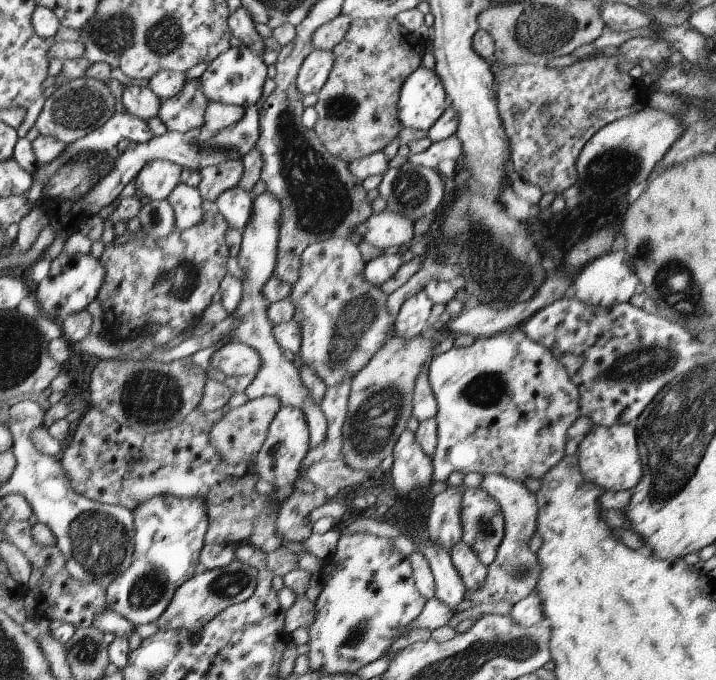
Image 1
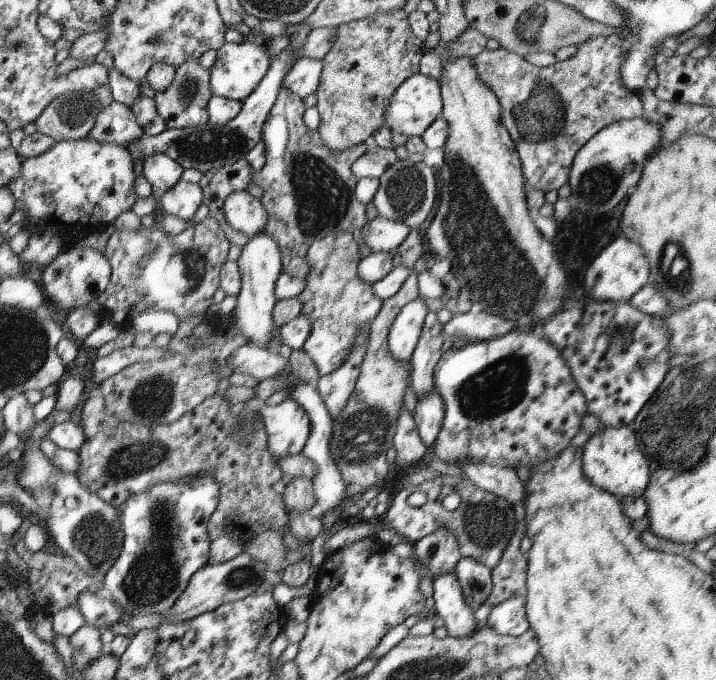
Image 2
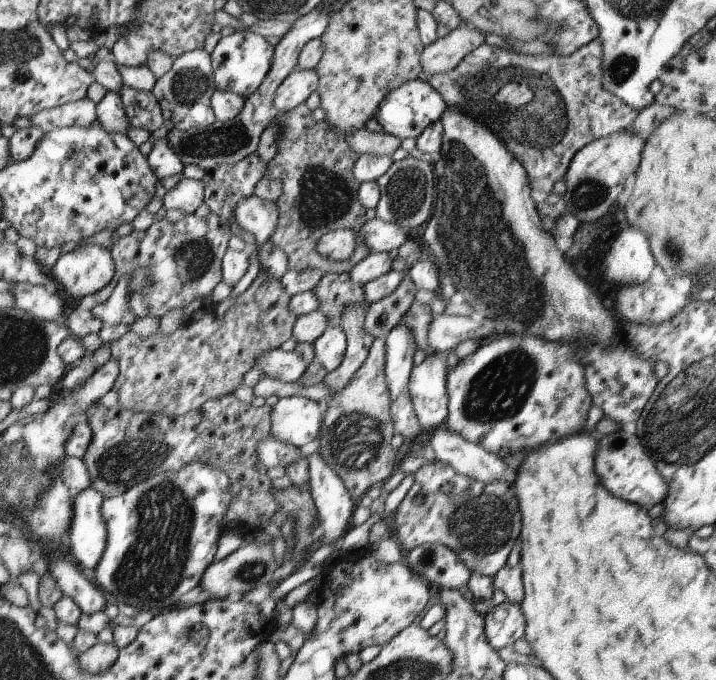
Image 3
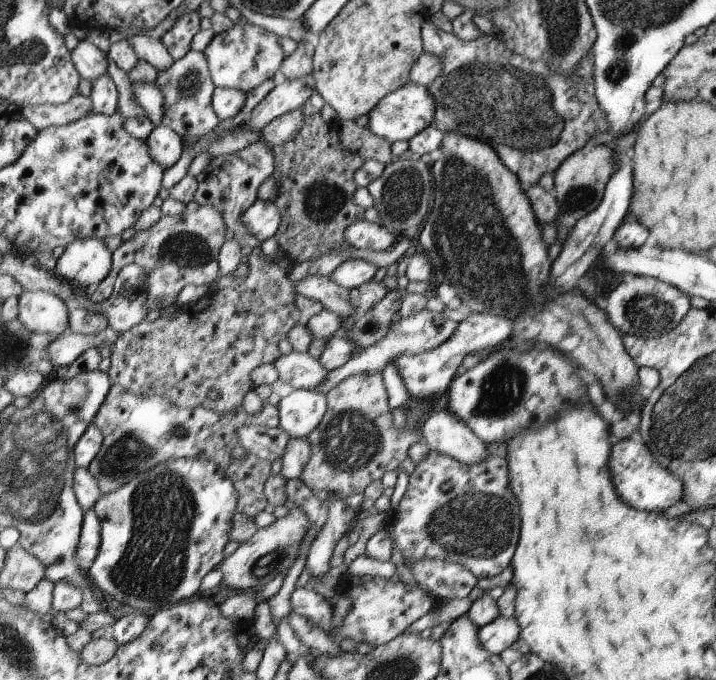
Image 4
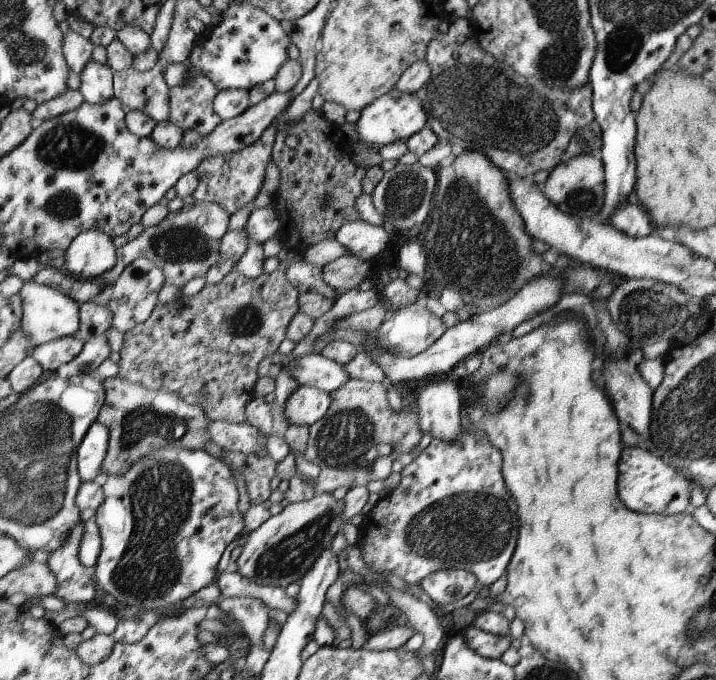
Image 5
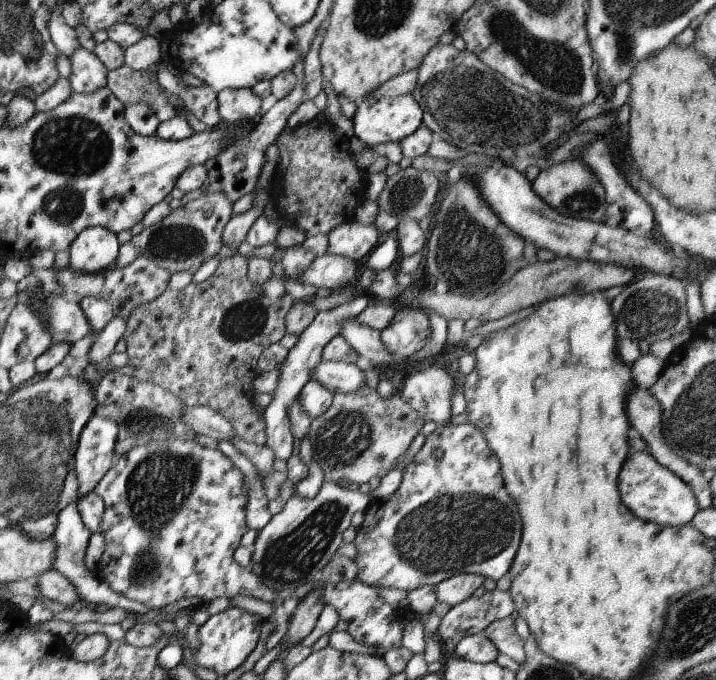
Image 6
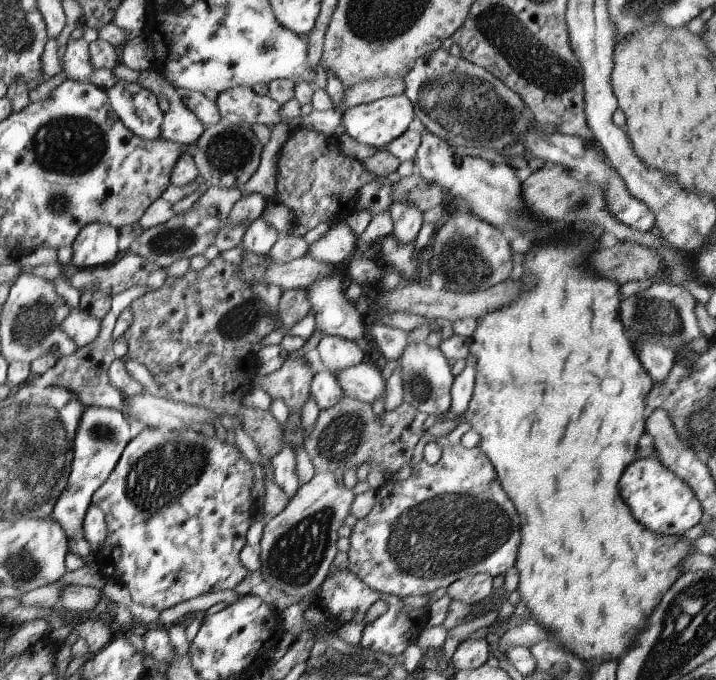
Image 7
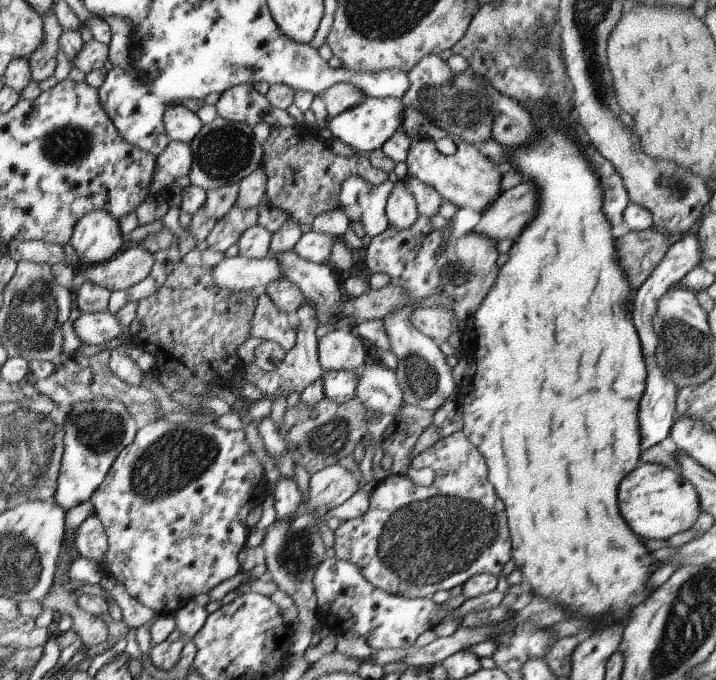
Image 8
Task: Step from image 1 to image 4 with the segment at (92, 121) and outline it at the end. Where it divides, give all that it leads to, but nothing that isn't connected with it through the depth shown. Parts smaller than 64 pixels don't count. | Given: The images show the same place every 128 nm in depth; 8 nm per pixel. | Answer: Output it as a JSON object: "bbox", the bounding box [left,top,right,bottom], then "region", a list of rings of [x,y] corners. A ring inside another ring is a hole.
{"bbox":[21,95,92,131],"region":[[[83,95],[73,96],[67,102],[58,105],[45,103],[23,107],[21,115],[36,131],[48,126],[71,124],[92,110],[91,100]]]}

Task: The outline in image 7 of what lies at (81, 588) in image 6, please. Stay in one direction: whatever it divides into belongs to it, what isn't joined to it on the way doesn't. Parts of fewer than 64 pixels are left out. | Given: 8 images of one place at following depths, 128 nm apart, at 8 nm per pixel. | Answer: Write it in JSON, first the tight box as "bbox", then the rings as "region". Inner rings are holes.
{"bbox":[51,407,134,559],"region":[[[108,407],[83,408],[66,463],[66,488],[51,509],[51,518],[63,528],[68,539],[68,550],[79,559],[87,559],[90,554],[82,536],[82,521],[92,495],[109,477],[125,446],[134,436],[130,422],[119,411]]]}

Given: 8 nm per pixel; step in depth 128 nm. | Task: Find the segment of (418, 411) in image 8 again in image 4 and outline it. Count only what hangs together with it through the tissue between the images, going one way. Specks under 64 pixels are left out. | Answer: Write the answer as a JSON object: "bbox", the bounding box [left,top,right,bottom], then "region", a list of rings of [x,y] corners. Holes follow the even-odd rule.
{"bbox":[300,372,422,496],"region":[[[379,372],[355,374],[347,376],[338,382],[325,395],[326,409],[319,424],[306,436],[310,448],[309,462],[305,464],[300,479],[311,490],[337,492],[344,496],[362,494],[365,486],[379,480],[385,472],[397,469],[407,457],[411,444],[417,444],[422,436],[418,431],[407,428],[393,428],[391,411],[388,407],[388,396],[385,390],[382,374]]]}

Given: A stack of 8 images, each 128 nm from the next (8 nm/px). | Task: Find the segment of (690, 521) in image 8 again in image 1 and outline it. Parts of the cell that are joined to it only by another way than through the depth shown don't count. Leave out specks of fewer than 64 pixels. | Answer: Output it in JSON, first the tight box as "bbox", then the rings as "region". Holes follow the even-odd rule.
{"bbox":[577,423,641,492],"region":[[[633,423],[610,427],[592,426],[581,436],[577,446],[578,469],[582,477],[600,489],[611,492],[629,491],[641,478],[641,459],[637,450],[637,436]]]}

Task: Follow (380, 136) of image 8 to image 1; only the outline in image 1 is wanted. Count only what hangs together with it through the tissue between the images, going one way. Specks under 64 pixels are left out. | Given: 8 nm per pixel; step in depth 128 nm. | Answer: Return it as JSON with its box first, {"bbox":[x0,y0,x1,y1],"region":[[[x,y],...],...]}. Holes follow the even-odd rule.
{"bbox":[397,67,447,130],"region":[[[417,67],[399,89],[397,120],[405,128],[429,130],[447,106],[443,84],[434,70]]]}

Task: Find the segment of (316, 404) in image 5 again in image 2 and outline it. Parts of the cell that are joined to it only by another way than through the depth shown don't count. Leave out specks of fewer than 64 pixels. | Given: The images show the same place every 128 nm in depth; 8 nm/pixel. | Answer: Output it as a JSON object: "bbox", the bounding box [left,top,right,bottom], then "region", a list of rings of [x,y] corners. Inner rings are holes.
{"bbox":[250,399,309,461],"region":[[[254,399],[250,410],[262,418],[267,452],[273,461],[302,451],[309,434],[309,419],[295,400],[285,399],[276,405]]]}

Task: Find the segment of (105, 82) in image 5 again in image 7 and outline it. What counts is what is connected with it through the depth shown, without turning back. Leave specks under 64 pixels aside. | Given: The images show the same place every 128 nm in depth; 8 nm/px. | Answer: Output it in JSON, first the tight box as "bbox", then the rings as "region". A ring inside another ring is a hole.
{"bbox":[61,39,93,82],"region":[[[83,39],[69,40],[61,58],[65,78],[86,82],[93,68],[89,63],[88,44]]]}

